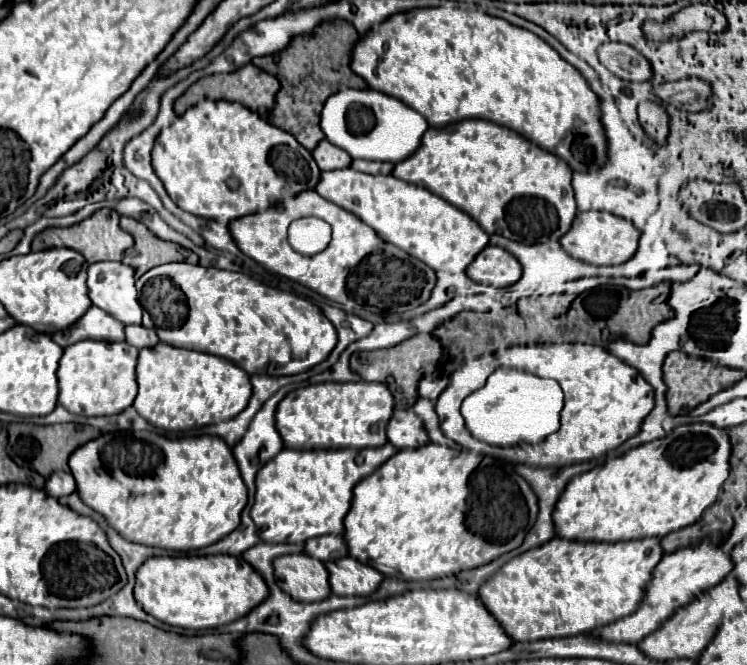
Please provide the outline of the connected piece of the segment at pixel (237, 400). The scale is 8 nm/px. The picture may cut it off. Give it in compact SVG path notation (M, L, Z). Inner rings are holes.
M162 342L152 348L140 350L136 380L136 412L152 426L168 432L190 430L194 426L206 426L212 422L234 418L246 408L252 396L252 384L248 374L230 360L206 352L174 348Z

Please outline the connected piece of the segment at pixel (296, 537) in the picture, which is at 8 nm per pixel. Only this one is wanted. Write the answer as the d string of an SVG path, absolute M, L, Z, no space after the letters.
M386 442L378 448L364 448L364 450L288 450L284 448L274 460L270 460L258 474L256 474L256 502L252 506L252 520L258 524L258 532L264 542L294 542L304 544L310 538L324 536L324 534L342 534L344 532L344 518L352 504L352 490L354 486L370 476L378 466L382 466L396 448Z

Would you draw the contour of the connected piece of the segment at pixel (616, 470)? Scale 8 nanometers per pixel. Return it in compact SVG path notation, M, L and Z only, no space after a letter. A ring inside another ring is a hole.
M698 422L672 430L672 434L646 442L628 450L604 466L574 476L564 488L556 510L554 524L556 534L568 540L592 540L592 542L622 542L636 538L662 538L674 530L694 524L708 506L718 498L722 484L730 478L730 438L724 430Z

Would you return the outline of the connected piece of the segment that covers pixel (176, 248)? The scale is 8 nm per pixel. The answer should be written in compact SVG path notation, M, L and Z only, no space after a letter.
M122 216L120 226L134 236L134 246L130 250L126 250L126 256L122 262L132 264L132 268L136 268L138 278L154 266L186 260L186 254L180 244L160 240L142 222Z

